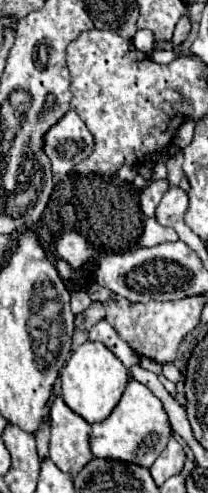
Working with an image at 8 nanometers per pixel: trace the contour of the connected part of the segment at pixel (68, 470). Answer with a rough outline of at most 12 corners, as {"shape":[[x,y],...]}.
{"shape":[[59,396],[51,406],[49,458],[75,476],[93,458],[91,424]]}

